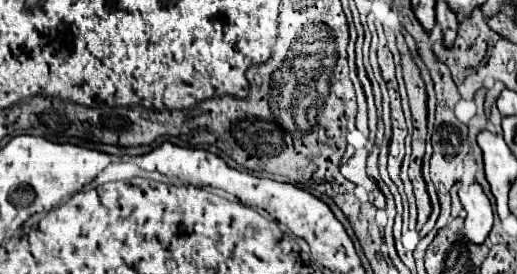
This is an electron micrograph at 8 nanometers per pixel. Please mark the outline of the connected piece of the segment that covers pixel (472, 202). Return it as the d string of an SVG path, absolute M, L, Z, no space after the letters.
M478 182L464 184L458 192L460 202L466 210L466 222L464 222L464 236L470 238L470 242L480 244L488 236L492 228L492 204L490 198L484 194L482 186Z

